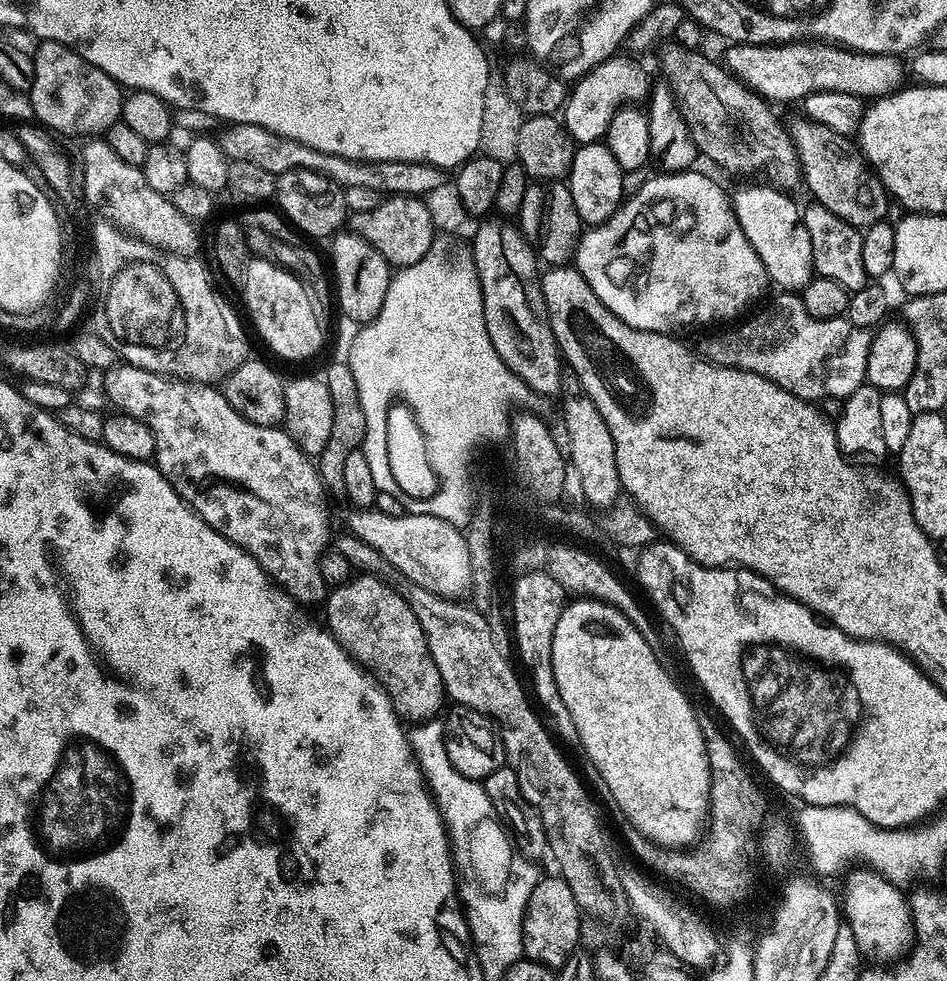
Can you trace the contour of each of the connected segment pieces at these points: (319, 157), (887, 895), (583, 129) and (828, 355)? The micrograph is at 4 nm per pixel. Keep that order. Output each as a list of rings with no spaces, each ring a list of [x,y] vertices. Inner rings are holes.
[[[234,124],[222,136],[222,143],[229,161],[250,162],[263,166],[274,175],[281,176],[292,170],[314,171],[330,178],[341,188],[362,186],[380,193],[381,197],[418,196],[428,198],[431,192],[436,192],[444,184],[445,169],[433,168],[430,164],[416,162],[398,162],[397,160],[351,160],[338,154],[326,154],[322,150],[314,150],[294,138],[286,138],[282,134],[274,134],[262,126],[253,124]]]
[[[856,866],[852,870],[844,880],[844,900],[842,896],[842,916],[846,926],[854,934],[856,945],[865,957],[873,956],[876,962],[893,961],[902,948],[902,940],[908,935],[910,926],[905,895],[903,898],[897,885],[867,866]]]
[[[615,56],[604,60],[598,67],[592,68],[587,75],[575,81],[575,88],[569,91],[562,109],[562,123],[567,132],[579,145],[597,143],[608,133],[610,119],[616,109],[627,102],[638,102],[647,97],[650,80],[647,80],[642,69],[631,59]]]
[[[776,294],[769,308],[764,308],[753,320],[745,319],[741,328],[712,336],[700,344],[699,355],[711,364],[753,372],[776,384],[782,390],[807,402],[819,402],[824,398],[844,400],[866,380],[866,362],[869,358],[871,331],[854,326],[848,319],[816,320],[809,314],[803,299],[796,294]]]

